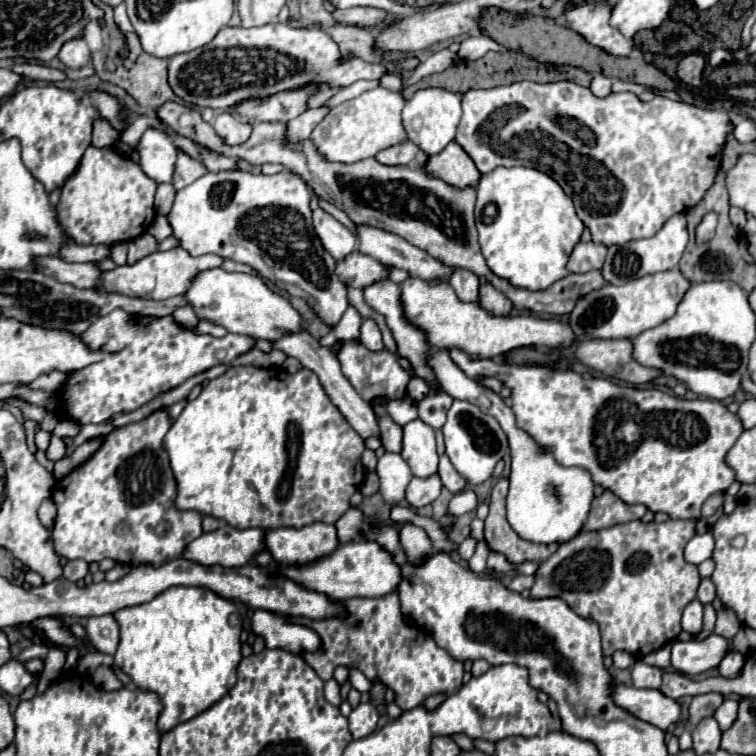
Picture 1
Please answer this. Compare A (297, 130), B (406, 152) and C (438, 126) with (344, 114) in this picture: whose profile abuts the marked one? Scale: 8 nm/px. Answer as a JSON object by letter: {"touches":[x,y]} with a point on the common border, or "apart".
{"A":{"touches":[319,122]},"B":{"touches":[389,146]},"C":{"touches":[401,120]}}

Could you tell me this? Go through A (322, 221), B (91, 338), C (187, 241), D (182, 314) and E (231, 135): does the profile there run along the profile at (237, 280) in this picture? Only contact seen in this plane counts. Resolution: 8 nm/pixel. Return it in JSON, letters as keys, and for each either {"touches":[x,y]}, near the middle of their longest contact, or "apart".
{"A":"apart","B":{"touches":[242,334]},"C":{"touches":[268,283]},"D":{"touches":[194,311]},"E":"apart"}

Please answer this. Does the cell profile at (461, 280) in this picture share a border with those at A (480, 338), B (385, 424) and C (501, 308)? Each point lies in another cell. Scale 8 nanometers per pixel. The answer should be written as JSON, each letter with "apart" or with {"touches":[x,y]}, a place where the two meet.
{"A":{"touches":[458,296]},"B":"apart","C":{"touches":[479,292]}}

